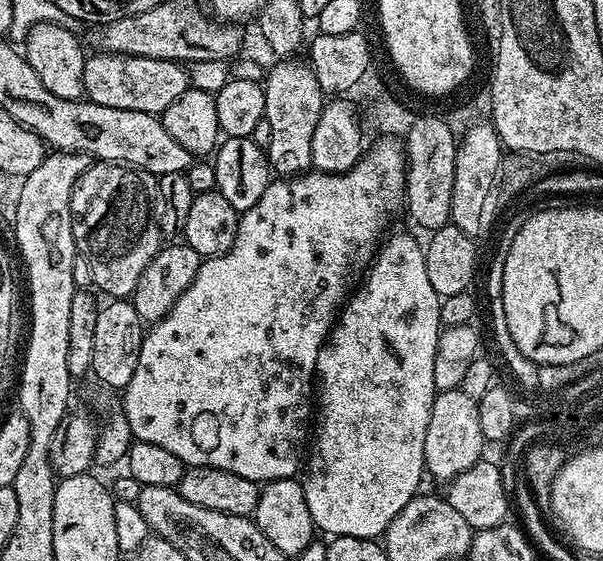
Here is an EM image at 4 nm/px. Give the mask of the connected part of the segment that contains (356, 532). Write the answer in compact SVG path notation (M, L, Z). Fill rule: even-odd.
M397 232L394 236L386 235L383 243L373 257L363 279L356 285L355 291L345 301L342 309L333 321L333 330L326 338L325 344L319 350L317 359L316 383L319 385L319 407L315 412L315 440L317 436L317 464L321 472L306 471L303 476L307 510L311 510L314 529L326 532L326 537L336 538L363 538L364 540L377 540L384 537L387 526L411 502L413 496L418 495L421 476L426 475L425 451L423 442L427 442L427 422L431 422L431 406L437 397L435 386L435 346L439 342L439 334L443 327L441 322L442 297L435 294L431 281L427 279L427 262L422 241L417 241L409 232Z

